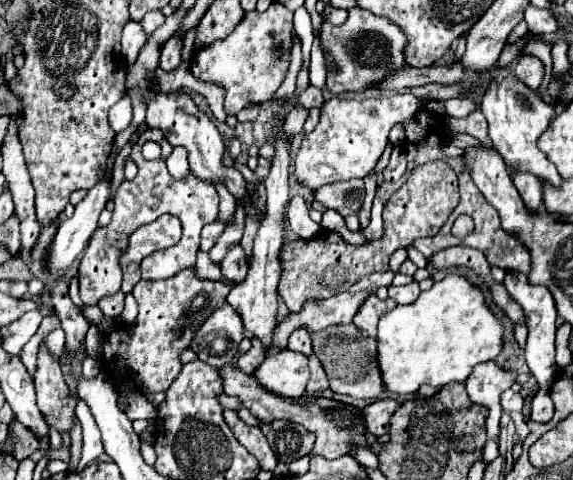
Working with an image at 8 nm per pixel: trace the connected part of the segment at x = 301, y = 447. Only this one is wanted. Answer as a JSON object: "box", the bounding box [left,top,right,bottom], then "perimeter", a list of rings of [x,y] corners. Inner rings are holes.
{"box":[261,421,315,463],"perimeter":[[[291,421],[261,423],[261,431],[265,433],[273,453],[281,463],[291,463],[309,455],[315,445],[315,433],[307,431],[299,423]]]}

